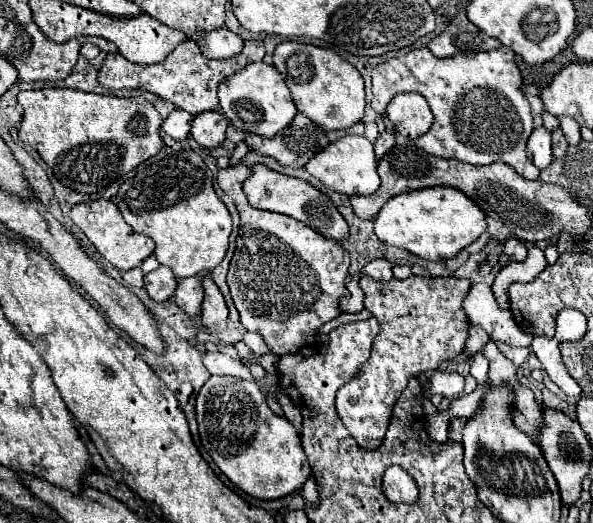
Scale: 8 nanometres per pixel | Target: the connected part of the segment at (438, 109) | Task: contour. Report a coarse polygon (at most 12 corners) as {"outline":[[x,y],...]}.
{"outline":[[506,46],[372,70],[372,108],[400,92],[432,108],[424,152],[506,162],[526,180],[534,130]]}

